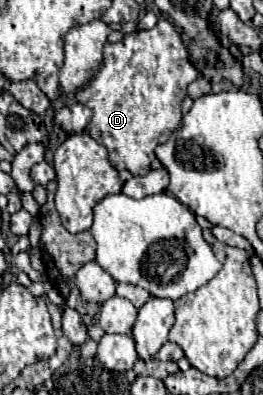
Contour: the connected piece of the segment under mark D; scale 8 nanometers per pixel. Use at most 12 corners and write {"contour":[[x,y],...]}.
{"contour":[[159,19],[107,43],[75,99],[117,171],[179,129],[189,65]]}

